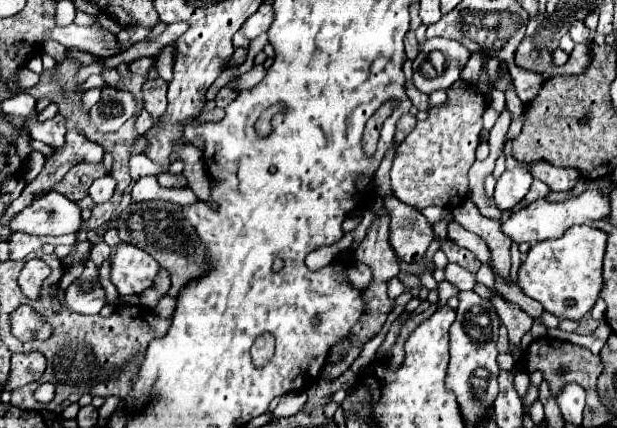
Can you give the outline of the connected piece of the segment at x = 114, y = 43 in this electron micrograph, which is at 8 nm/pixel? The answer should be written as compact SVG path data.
M70 24L70 26L56 26L50 34L50 40L58 40L60 44L64 44L66 48L76 48L82 52L90 52L94 56L100 58L108 58L112 54L118 54L120 48L120 40L118 36L114 36L112 32L94 32L94 28L84 28L78 24Z

